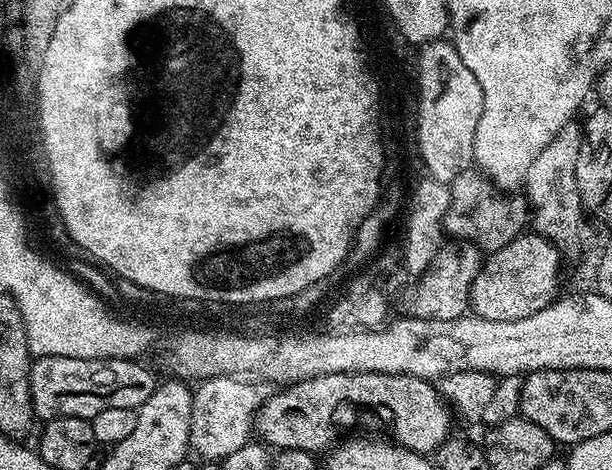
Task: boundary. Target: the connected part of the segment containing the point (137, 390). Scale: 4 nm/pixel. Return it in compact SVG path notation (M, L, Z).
M38 357L32 362L29 370L29 389L33 392L33 411L42 422L56 417L83 417L92 419L99 411L107 411L107 407L131 407L140 410L143 402L157 388L158 378L153 378L149 369L141 366L137 359L124 357L106 357L104 359L75 359L74 357Z

